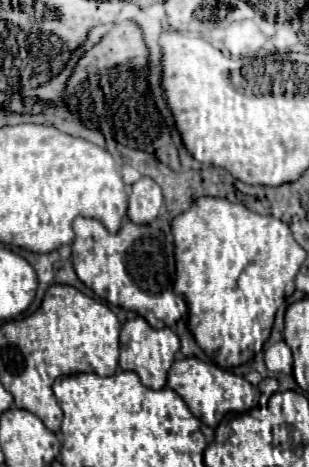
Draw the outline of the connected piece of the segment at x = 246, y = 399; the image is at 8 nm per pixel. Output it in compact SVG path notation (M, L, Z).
M198 358L176 360L172 364L172 368L168 370L168 386L172 390L180 392L180 396L188 404L190 412L196 418L204 420L204 424L208 424L210 428L216 428L218 422L228 412L246 412L258 404L258 390L248 380L244 380L242 376L236 376L230 370L224 370L216 364L202 362Z

